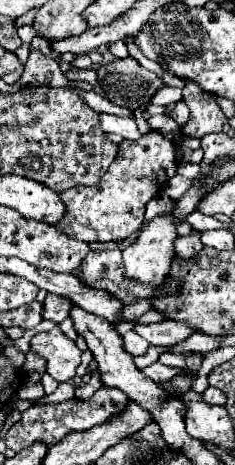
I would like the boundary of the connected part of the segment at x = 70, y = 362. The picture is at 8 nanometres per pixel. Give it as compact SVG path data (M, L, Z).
M60 328L34 336L30 348L48 360L48 374L58 382L70 382L80 366L80 350Z

